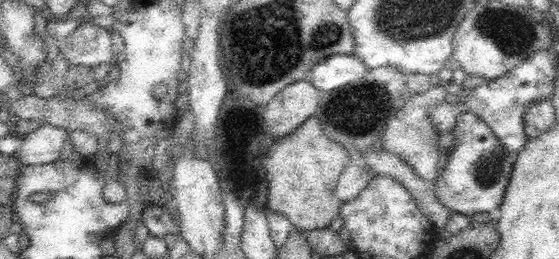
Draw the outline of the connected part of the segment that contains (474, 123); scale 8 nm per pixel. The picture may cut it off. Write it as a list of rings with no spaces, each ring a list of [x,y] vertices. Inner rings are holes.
[[[460,112],[454,127],[454,146],[448,153],[447,167],[435,184],[435,198],[452,212],[469,216],[473,213],[489,213],[492,219],[499,217],[499,204],[509,182],[515,156],[503,151],[501,142],[493,130],[477,114]]]

